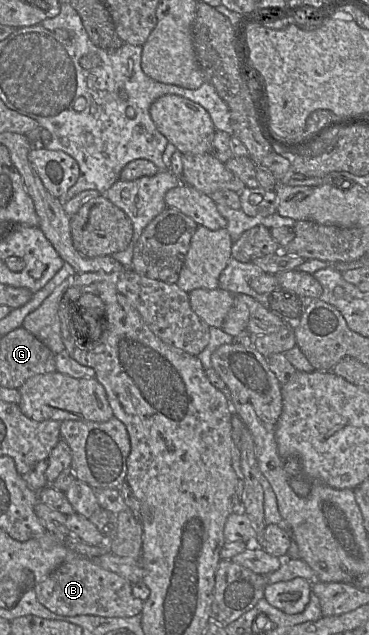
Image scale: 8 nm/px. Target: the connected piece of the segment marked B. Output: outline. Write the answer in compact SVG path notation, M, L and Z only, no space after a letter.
M73 556L36 584L34 590L39 603L57 615L128 618L141 614L144 606L144 601L133 596L132 585L116 573L103 569L95 560Z

